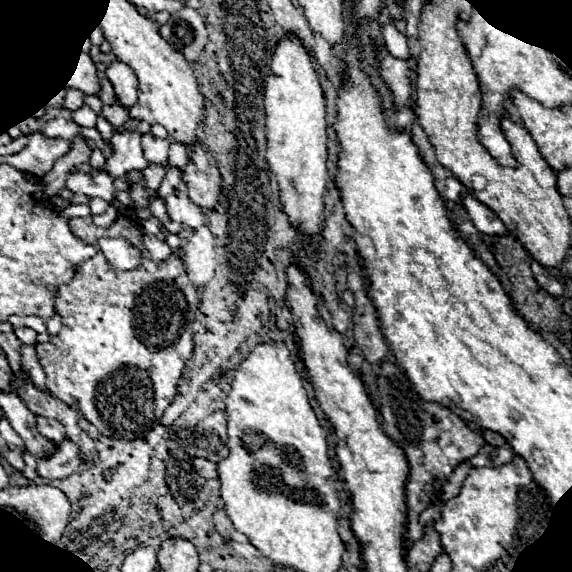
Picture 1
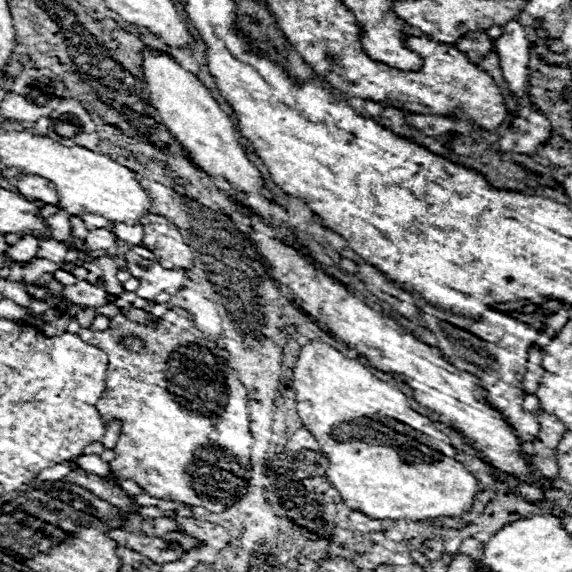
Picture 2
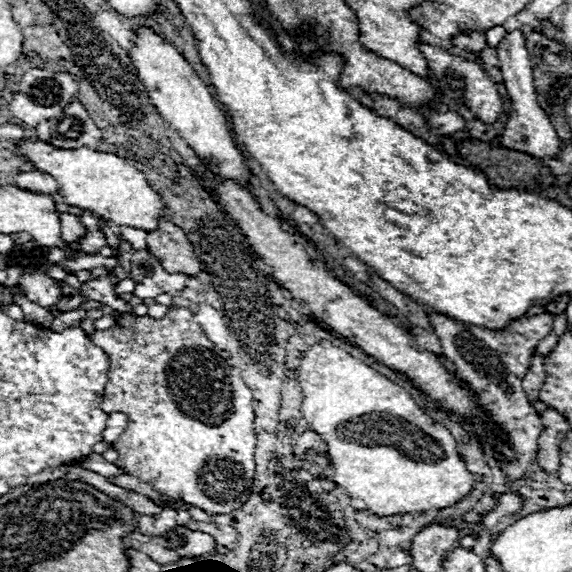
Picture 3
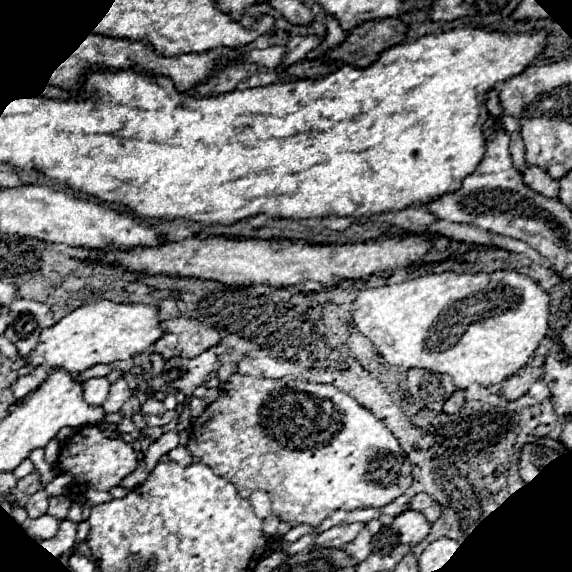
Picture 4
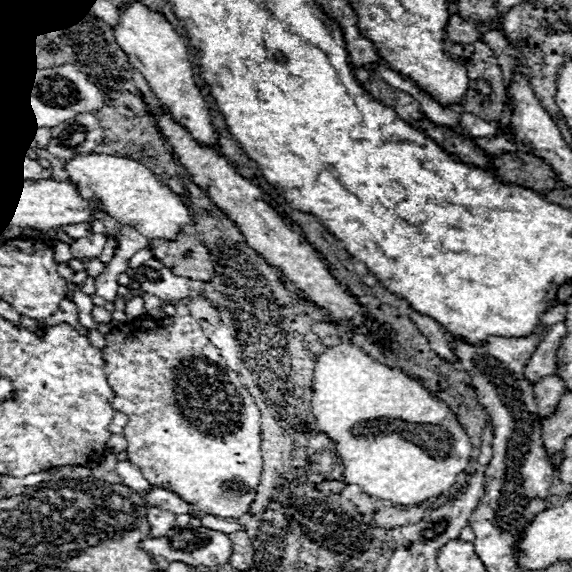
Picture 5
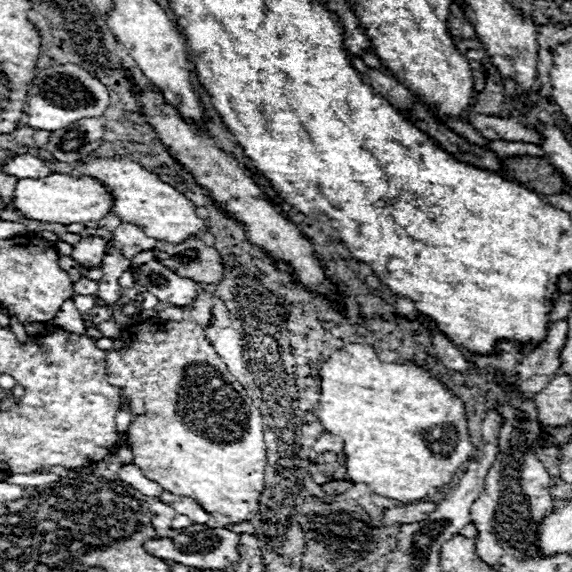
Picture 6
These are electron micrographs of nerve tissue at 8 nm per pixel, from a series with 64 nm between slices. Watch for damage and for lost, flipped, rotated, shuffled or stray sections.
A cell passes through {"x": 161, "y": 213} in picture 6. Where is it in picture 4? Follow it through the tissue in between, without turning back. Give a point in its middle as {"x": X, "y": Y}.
{"x": 102, "y": 333}

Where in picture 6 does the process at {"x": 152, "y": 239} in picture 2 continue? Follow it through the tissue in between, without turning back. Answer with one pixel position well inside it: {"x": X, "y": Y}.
{"x": 194, "y": 260}

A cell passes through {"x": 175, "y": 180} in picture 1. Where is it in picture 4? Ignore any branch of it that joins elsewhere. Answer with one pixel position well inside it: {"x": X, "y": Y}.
{"x": 187, "y": 375}

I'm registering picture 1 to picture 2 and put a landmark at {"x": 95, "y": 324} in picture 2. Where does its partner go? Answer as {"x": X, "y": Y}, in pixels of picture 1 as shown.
{"x": 103, "y": 219}

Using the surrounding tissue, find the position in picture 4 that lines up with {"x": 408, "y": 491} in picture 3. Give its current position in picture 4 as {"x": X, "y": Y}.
{"x": 516, "y": 348}

